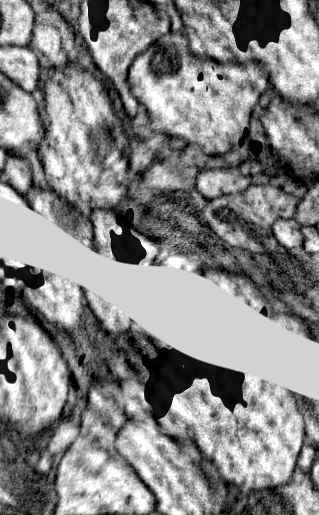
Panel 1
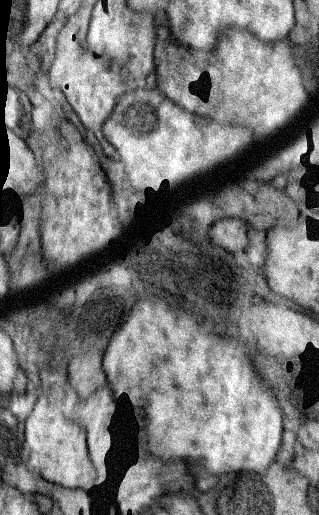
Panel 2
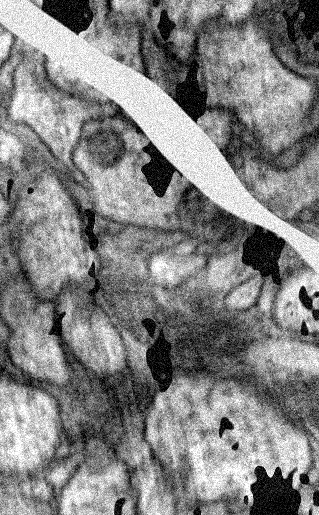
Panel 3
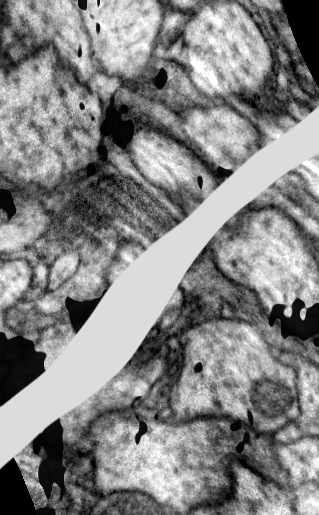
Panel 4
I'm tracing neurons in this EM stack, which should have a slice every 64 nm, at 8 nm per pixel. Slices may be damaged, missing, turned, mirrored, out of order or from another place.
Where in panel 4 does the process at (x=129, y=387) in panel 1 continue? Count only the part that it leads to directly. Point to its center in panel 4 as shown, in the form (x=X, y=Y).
(x=105, y=85)

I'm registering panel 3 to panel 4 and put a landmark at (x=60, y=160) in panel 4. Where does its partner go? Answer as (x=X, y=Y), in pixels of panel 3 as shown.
(x=210, y=399)

